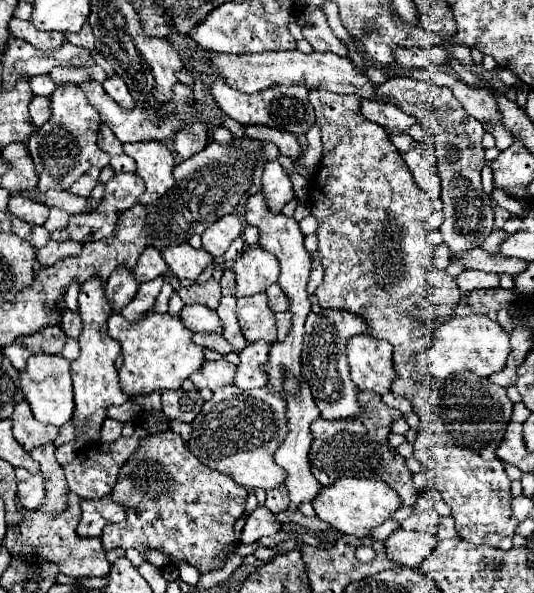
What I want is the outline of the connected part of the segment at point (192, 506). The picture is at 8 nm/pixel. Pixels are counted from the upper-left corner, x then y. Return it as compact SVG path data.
M172 430L144 438L138 452L122 466L112 500L124 506L128 520L116 540L102 540L104 548L156 548L170 558L188 560L202 572L222 566L226 550L238 544L234 522L246 508L248 490L204 466L188 452L180 434Z

